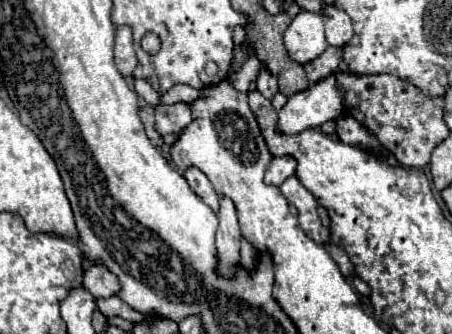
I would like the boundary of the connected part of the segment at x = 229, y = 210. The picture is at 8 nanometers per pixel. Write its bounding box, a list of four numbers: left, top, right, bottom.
[217,197,239,275]

